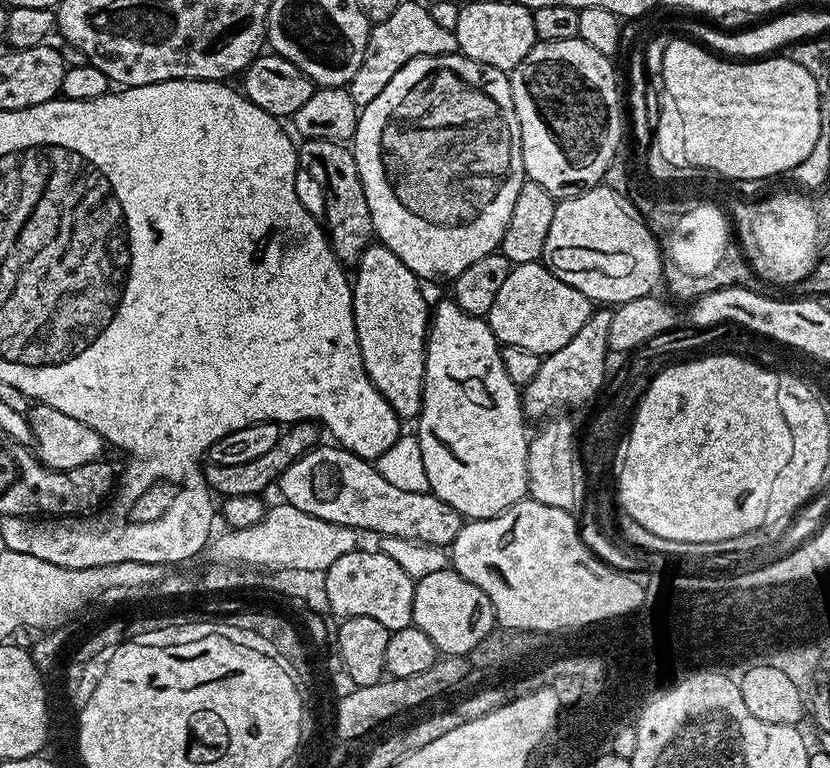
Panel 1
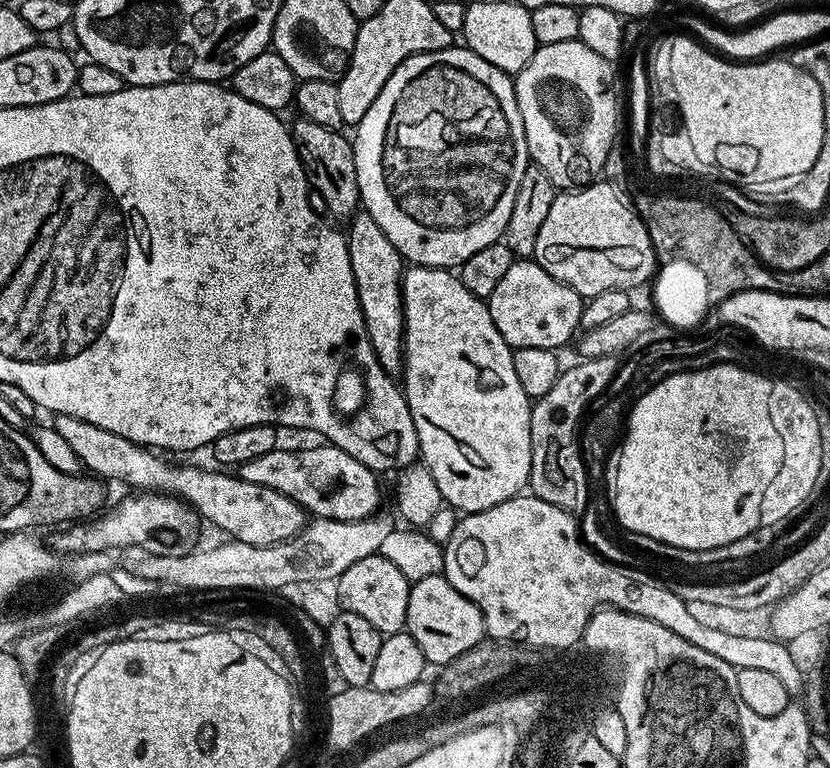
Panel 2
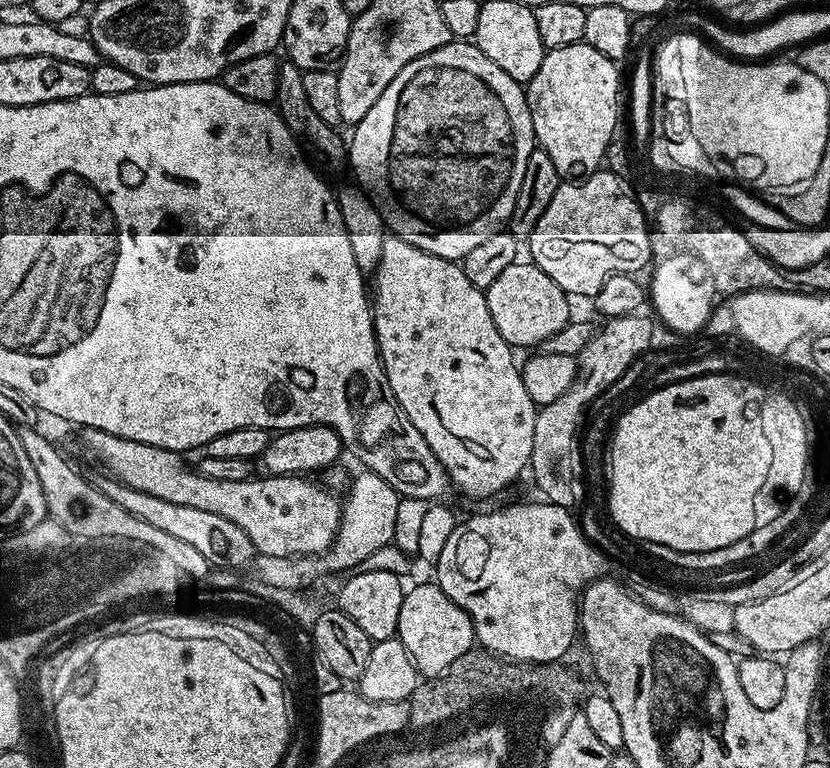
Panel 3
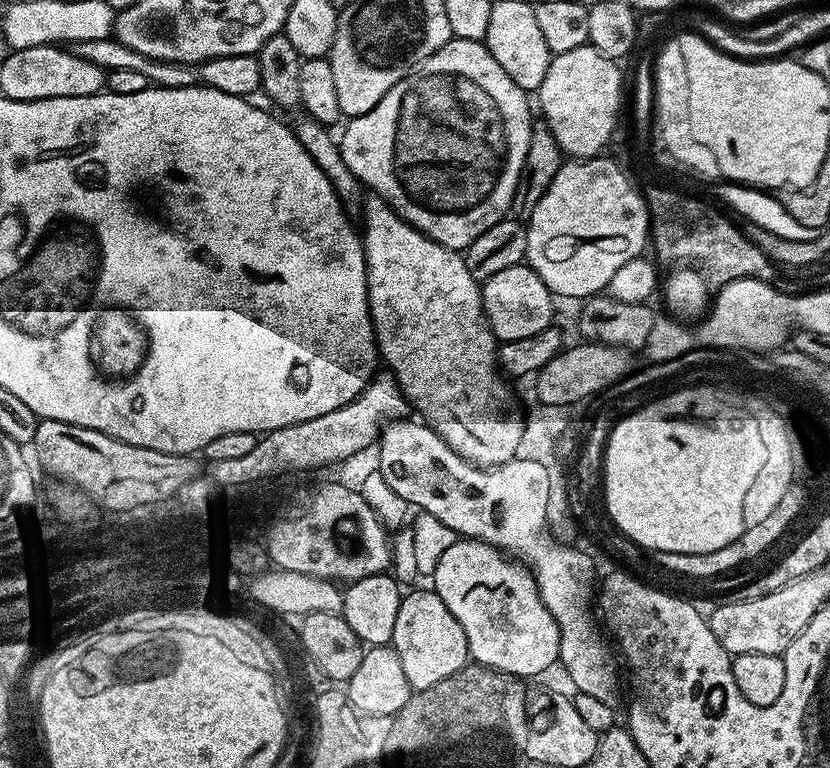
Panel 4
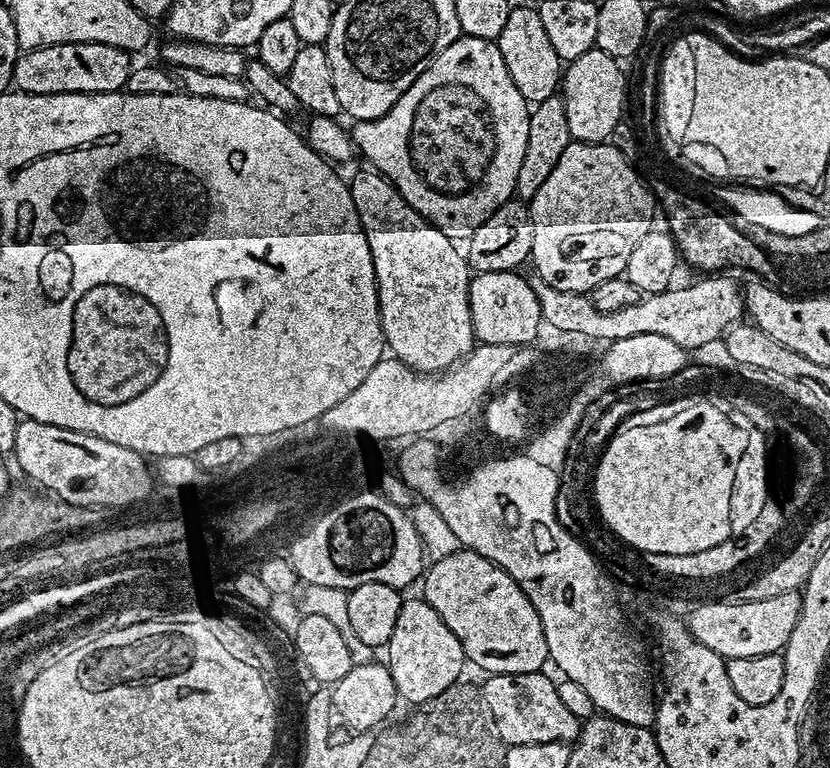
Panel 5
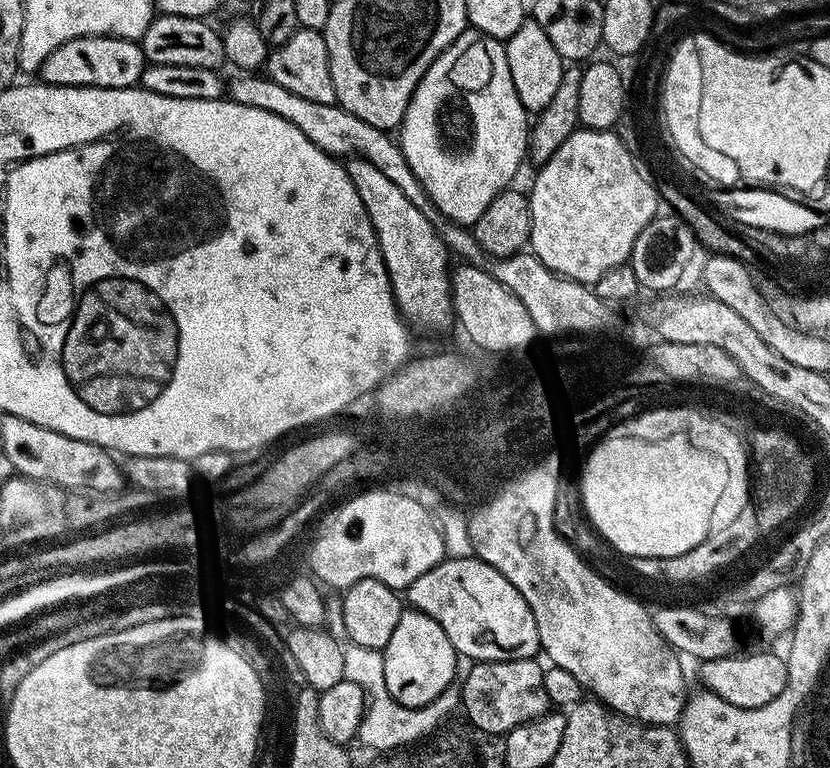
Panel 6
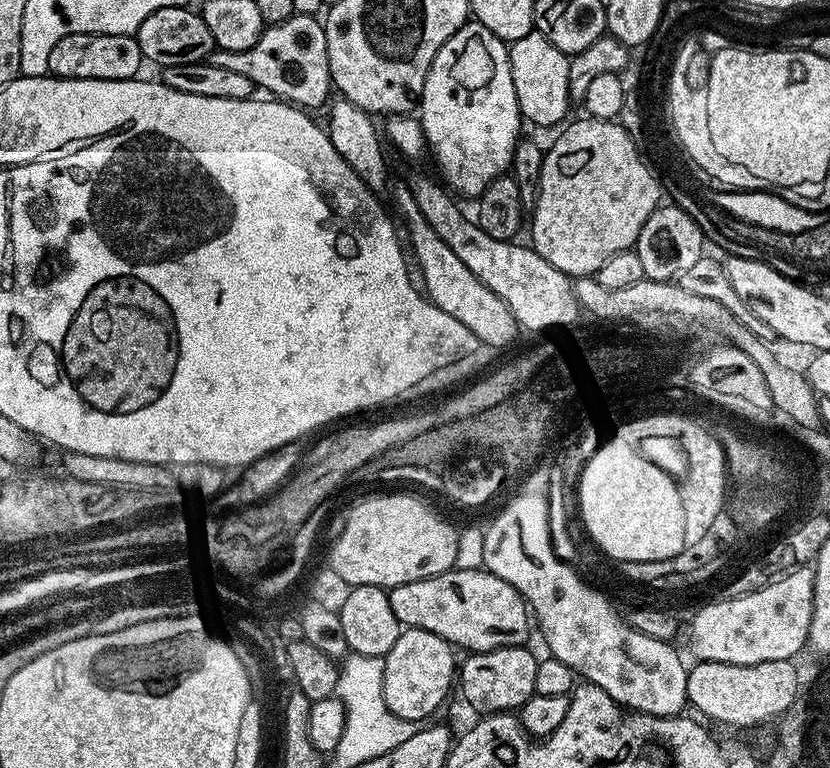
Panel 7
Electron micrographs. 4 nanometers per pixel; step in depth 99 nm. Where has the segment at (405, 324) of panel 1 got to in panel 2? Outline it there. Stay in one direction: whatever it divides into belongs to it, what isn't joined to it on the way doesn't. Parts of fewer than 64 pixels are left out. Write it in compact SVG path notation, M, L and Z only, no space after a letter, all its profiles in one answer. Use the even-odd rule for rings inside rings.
M363 210L351 217L346 228L350 266L354 270L354 282L358 290L358 302L370 338L370 346L385 372L396 374L401 371L404 358L404 294L402 281L406 271L400 251L386 238L382 226Z

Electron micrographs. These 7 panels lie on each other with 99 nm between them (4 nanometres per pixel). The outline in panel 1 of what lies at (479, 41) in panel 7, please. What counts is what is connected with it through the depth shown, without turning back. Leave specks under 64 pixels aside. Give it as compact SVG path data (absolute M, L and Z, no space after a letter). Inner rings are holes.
M459 54L414 58L406 62L406 66L402 66L402 70L398 70L398 74L394 74L394 78L386 82L386 90L382 90L382 94L378 94L378 98L374 98L374 102L370 102L359 113L356 134L350 147L356 155L358 174L362 178L366 202L370 206L375 239L385 244L398 258L402 258L402 262L406 262L409 270L420 277L421 281L451 282L458 274L462 274L462 270L466 270L466 266L478 262L478 258L486 258L486 254L499 249L502 238L506 234L506 222L510 222L510 213L514 211L514 201L518 199L518 190L522 190L526 179L522 162L520 123L514 110L512 81L509 73L498 70L494 66L479 64Z

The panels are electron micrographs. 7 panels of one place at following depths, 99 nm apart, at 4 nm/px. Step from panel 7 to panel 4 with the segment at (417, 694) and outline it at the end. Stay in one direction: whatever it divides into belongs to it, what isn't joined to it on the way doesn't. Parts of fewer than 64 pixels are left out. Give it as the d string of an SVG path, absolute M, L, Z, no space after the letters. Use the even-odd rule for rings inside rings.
M434 590L401 595L390 647L398 654L406 682L410 682L414 690L429 688L434 682L442 682L442 678L450 678L450 674L462 670L470 660L466 634L462 626L458 626L458 618L446 610L446 602L442 602Z

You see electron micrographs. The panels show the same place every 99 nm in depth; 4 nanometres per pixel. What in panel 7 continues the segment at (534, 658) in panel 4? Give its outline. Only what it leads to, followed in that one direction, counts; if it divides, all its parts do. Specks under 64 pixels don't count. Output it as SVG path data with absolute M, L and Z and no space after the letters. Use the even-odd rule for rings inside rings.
M453 567L450 572L443 572L437 576L431 576L425 580L419 580L418 582L406 582L400 584L397 588L391 589L388 592L388 601L390 602L390 610L394 612L394 618L398 618L398 622L404 628L421 628L422 630L430 630L430 634L438 634L442 639L448 641L453 646L459 646L468 648L469 653L474 652L489 652L495 648L518 648L529 643L528 641L528 620L530 624L530 609L525 604L524 599L516 593L514 586L507 584L502 578L498 578L493 572L485 570L483 567L476 569L458 569Z

